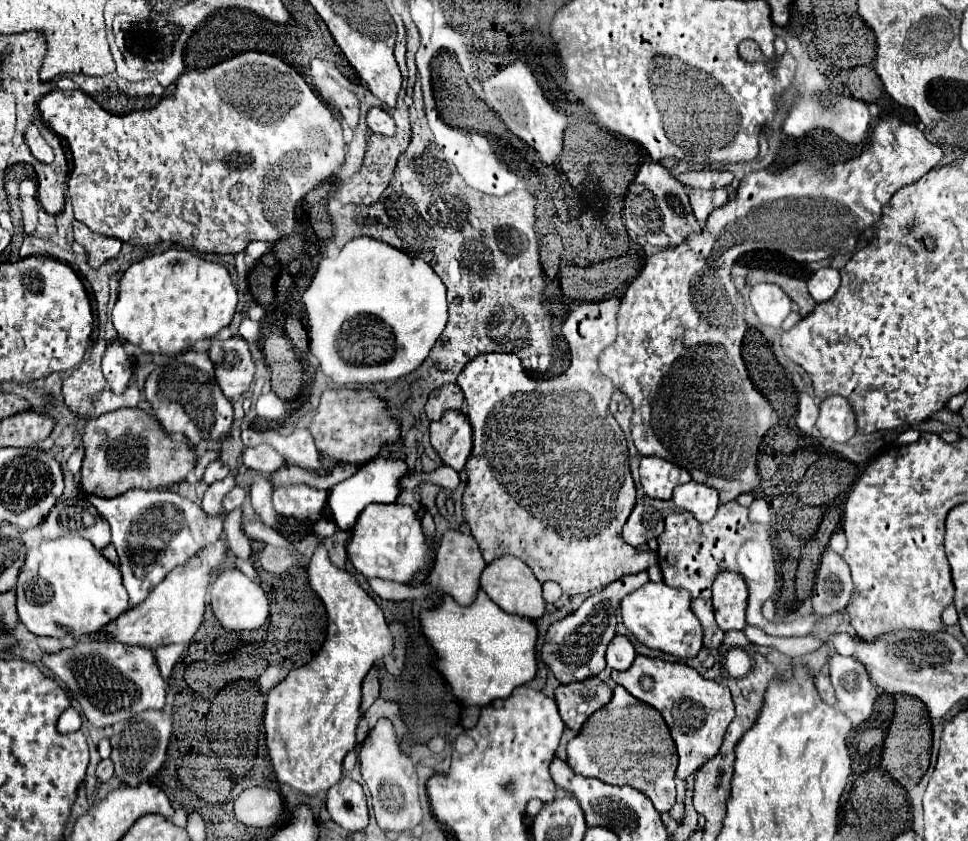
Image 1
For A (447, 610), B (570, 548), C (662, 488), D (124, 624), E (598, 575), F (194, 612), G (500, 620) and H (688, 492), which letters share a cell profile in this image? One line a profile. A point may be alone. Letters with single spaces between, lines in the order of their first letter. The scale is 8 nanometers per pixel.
A G
B E
C
D F
H

